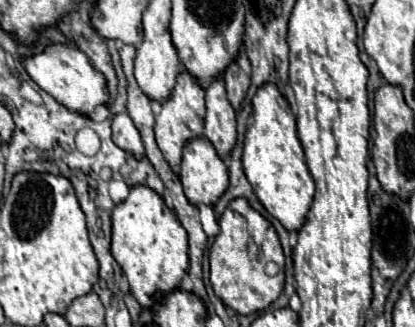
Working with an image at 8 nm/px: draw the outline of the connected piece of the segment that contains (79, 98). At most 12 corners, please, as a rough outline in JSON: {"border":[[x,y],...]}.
{"border":[[63,43],[21,57],[43,91],[81,115],[109,99],[87,55]]}

